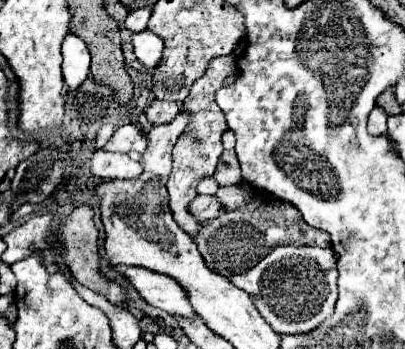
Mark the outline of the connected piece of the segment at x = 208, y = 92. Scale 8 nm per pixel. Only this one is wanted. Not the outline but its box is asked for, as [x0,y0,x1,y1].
[167,54,237,238]

